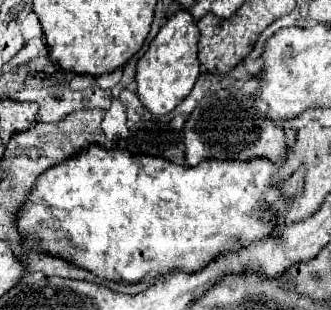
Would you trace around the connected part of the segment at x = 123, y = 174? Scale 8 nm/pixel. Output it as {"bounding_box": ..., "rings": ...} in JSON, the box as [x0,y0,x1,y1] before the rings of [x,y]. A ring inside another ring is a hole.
{"bounding_box":[18,145,306,283],"rings":[[[92,145],[90,149],[80,151],[72,159],[48,169],[38,177],[28,201],[20,211],[18,227],[22,235],[28,237],[28,247],[40,241],[42,249],[92,271],[100,279],[136,283],[142,279],[156,279],[170,269],[196,273],[222,251],[232,251],[268,237],[278,227],[278,221],[266,219],[264,211],[276,213],[278,219],[284,219],[284,213],[274,211],[264,201],[264,193],[280,185],[286,197],[294,197],[302,191],[304,173],[306,167],[302,165],[288,179],[276,183],[278,165],[266,157],[248,161],[206,159],[196,167],[190,167],[176,165],[162,157],[134,155],[120,149]]]}

